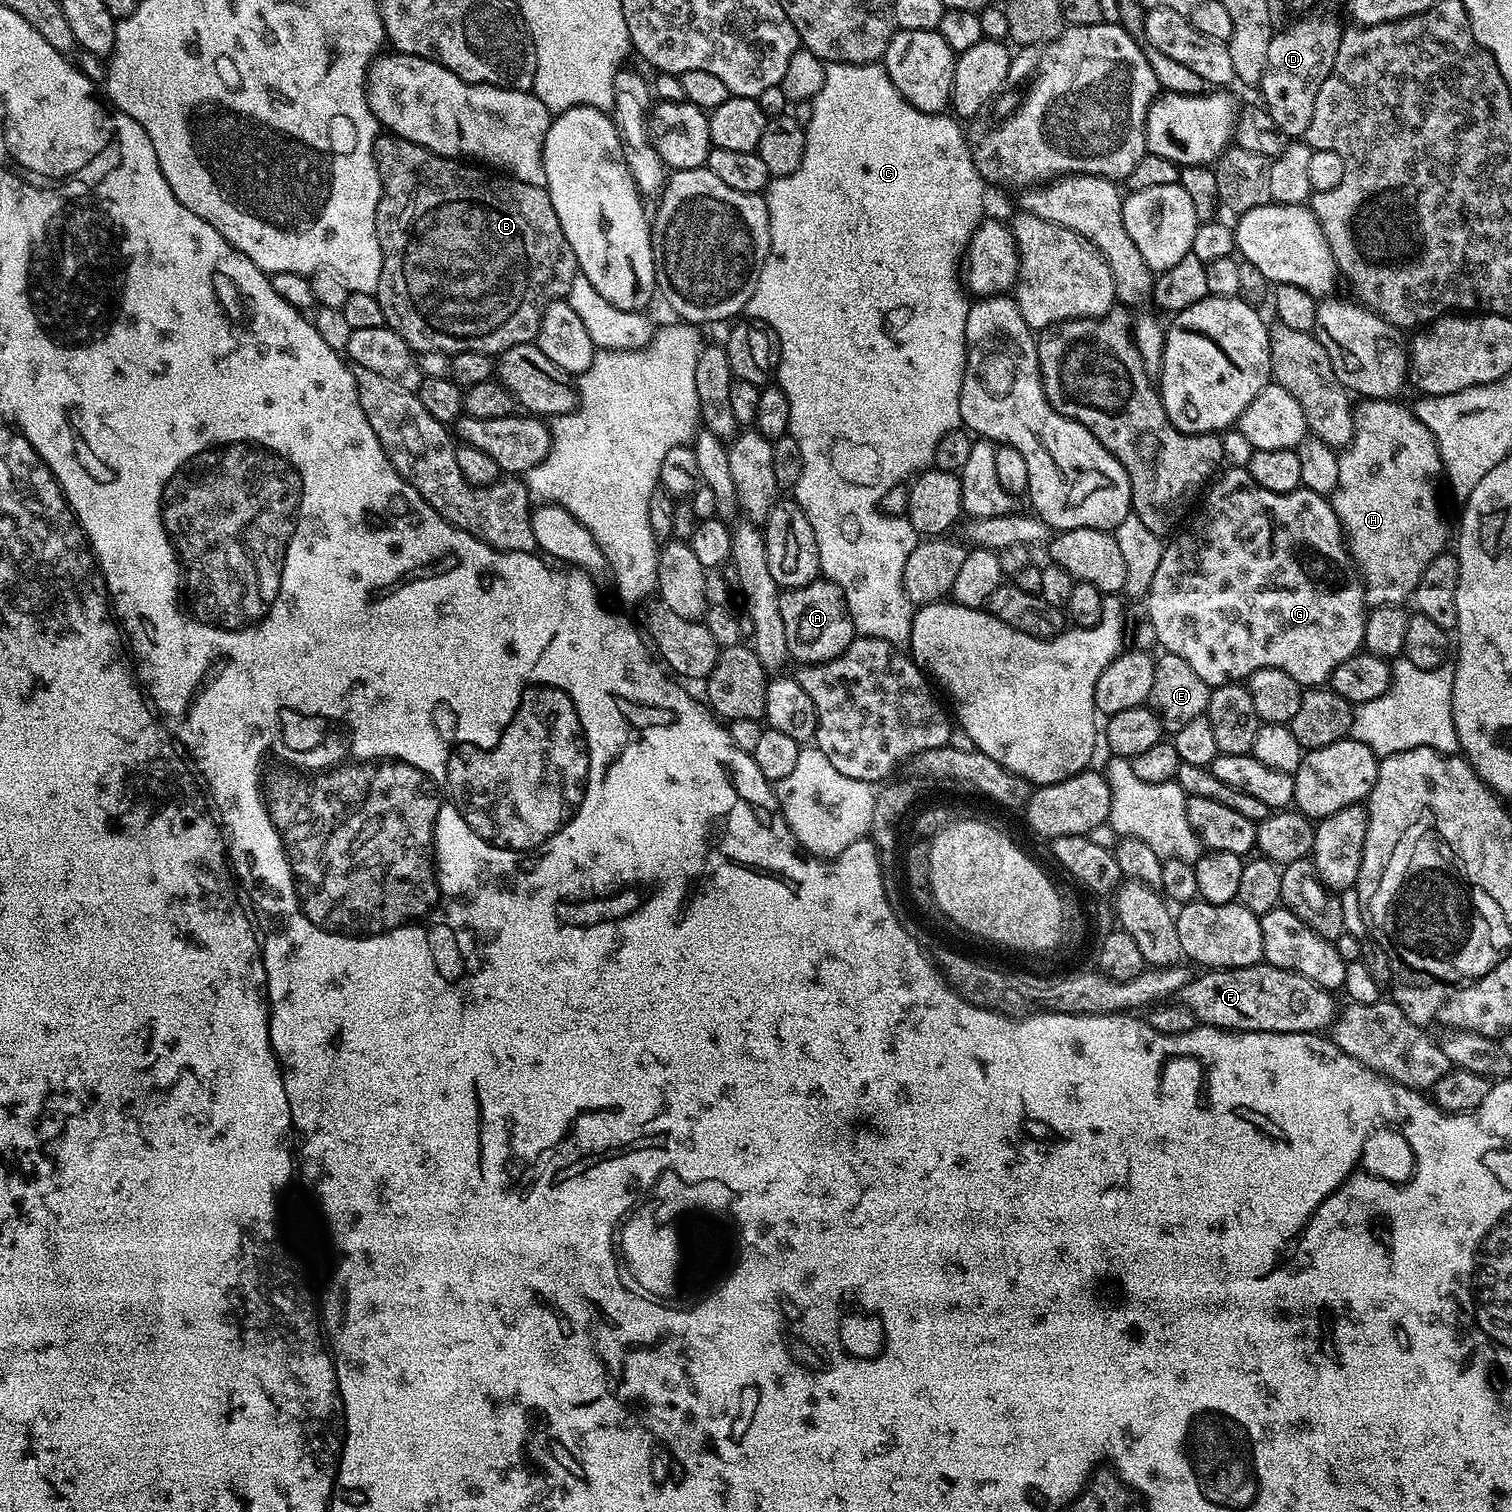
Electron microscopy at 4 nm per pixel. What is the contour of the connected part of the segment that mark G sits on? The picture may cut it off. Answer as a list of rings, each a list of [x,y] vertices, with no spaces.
[[[1229,467],[1227,471],[1224,477],[1221,475],[1207,489],[1208,497],[1206,492],[1203,497],[1204,505],[1201,506],[1200,513],[1193,518],[1192,525],[1181,536],[1173,535],[1164,544],[1164,553],[1158,562],[1158,570],[1154,570],[1154,582],[1150,582],[1146,593],[1146,601],[1148,600],[1146,618],[1152,623],[1151,632],[1157,635],[1157,645],[1164,652],[1178,654],[1178,658],[1186,658],[1186,663],[1194,669],[1194,674],[1198,674],[1198,678],[1202,678],[1202,682],[1206,682],[1209,689],[1218,688],[1223,684],[1247,681],[1248,677],[1263,668],[1286,670],[1286,674],[1290,674],[1290,678],[1294,678],[1294,682],[1302,686],[1327,685],[1332,679],[1334,670],[1338,670],[1338,666],[1342,666],[1348,658],[1364,648],[1366,618],[1370,611],[1366,599],[1366,583],[1347,546],[1344,527],[1336,517],[1331,503],[1309,488],[1301,486],[1295,488],[1293,492],[1275,492],[1258,486],[1258,482],[1254,482],[1247,468]]]

